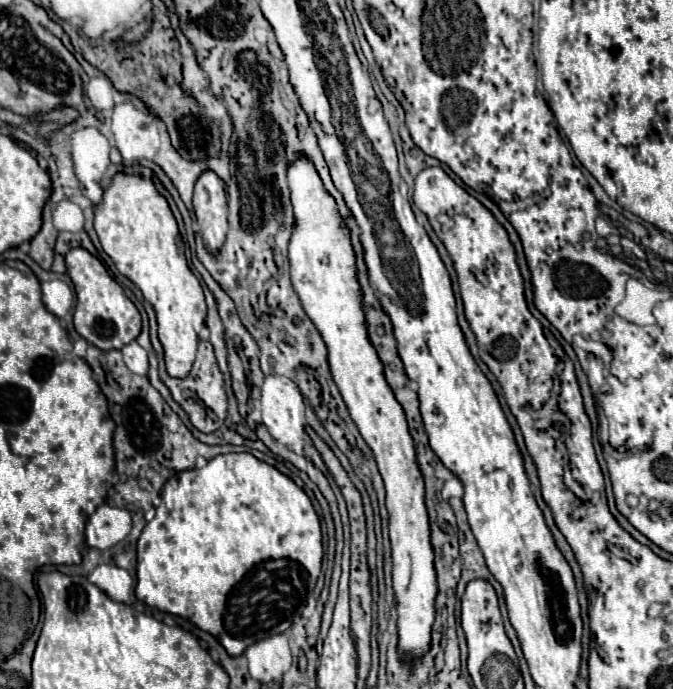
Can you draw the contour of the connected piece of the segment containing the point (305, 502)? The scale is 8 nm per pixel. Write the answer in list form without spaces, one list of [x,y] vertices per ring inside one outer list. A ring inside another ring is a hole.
[[[226,453],[226,455],[216,455],[214,459],[210,459],[204,469],[188,469],[188,471],[176,473],[174,477],[170,477],[166,481],[160,497],[162,497],[162,503],[158,505],[154,519],[150,523],[146,523],[146,527],[138,539],[138,545],[136,545],[138,547],[136,597],[150,607],[156,607],[160,611],[168,611],[168,613],[184,617],[184,619],[190,619],[202,631],[212,633],[226,647],[226,651],[230,655],[242,655],[246,645],[252,645],[258,639],[258,633],[262,639],[262,637],[270,637],[274,633],[288,631],[292,627],[292,619],[298,613],[300,605],[306,601],[308,593],[314,589],[314,583],[320,575],[324,555],[320,519],[314,513],[314,507],[312,507],[308,495],[300,487],[296,487],[296,483],[292,479],[282,475],[272,465],[256,459],[254,455],[250,455],[250,453]]]

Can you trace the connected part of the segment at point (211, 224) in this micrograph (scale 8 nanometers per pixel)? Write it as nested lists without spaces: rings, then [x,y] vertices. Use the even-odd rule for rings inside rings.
[[[210,169],[202,171],[194,185],[194,213],[204,237],[204,243],[214,253],[224,245],[228,231],[228,203],[226,203],[226,187],[224,181]]]

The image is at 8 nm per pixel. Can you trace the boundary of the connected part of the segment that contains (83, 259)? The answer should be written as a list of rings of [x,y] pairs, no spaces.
[[[82,247],[70,249],[70,253],[66,255],[66,267],[78,295],[78,303],[74,311],[76,331],[88,343],[96,345],[102,351],[122,349],[124,345],[134,341],[142,331],[142,315],[138,307],[126,297],[124,289],[110,277],[106,267]]]

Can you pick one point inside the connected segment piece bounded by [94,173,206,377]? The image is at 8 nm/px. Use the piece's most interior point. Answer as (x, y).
(136, 227)

